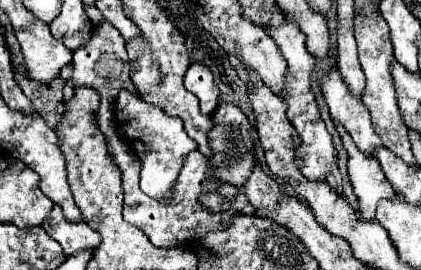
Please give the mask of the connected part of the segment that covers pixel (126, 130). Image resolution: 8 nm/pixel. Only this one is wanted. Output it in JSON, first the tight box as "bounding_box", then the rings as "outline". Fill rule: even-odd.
{"bounding_box":[113,89,197,201],"outline":[[[125,89],[119,91],[113,103],[113,113],[119,135],[125,139],[125,143],[141,161],[141,189],[157,201],[169,199],[187,155],[197,149],[195,141],[185,133],[183,121],[163,115],[157,107],[143,103],[141,99],[137,99],[137,95]]]}

